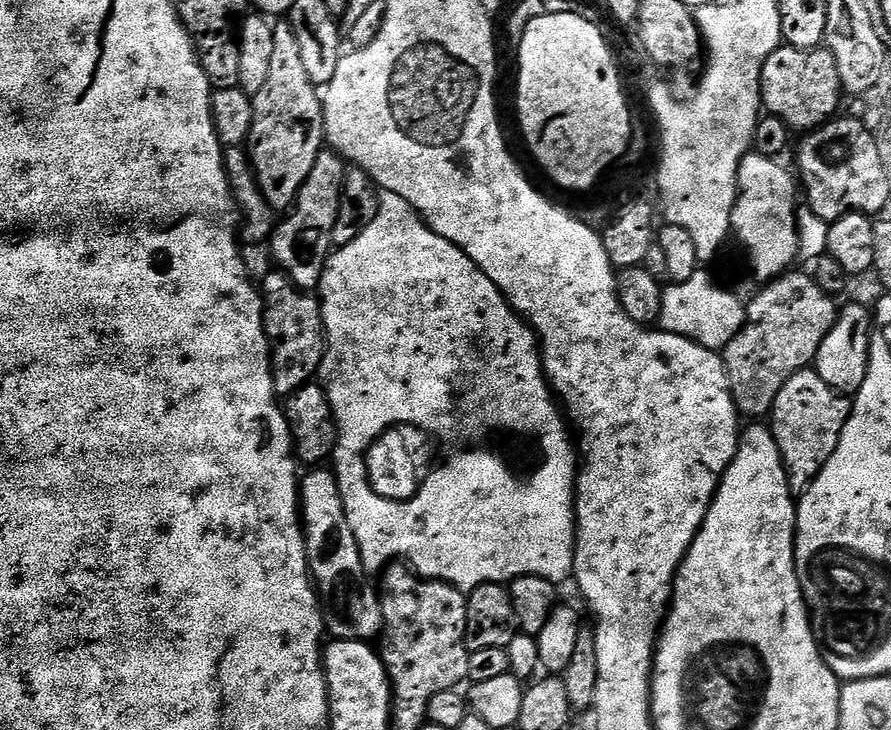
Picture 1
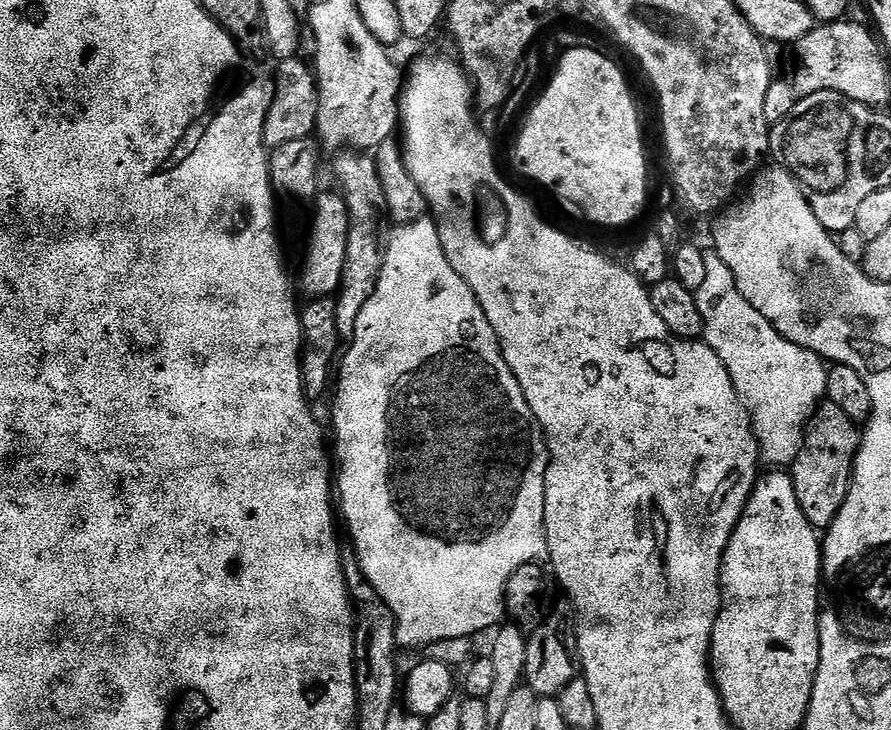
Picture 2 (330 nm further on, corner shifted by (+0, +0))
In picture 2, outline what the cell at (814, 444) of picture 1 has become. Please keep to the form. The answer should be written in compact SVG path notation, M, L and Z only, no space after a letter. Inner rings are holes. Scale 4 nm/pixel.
M824 402L813 411L805 429L804 444L796 461L790 466L792 485L798 494L798 506L813 528L826 530L838 518L842 502L852 485L852 467L860 449L861 429L857 421L850 419L838 406Z

